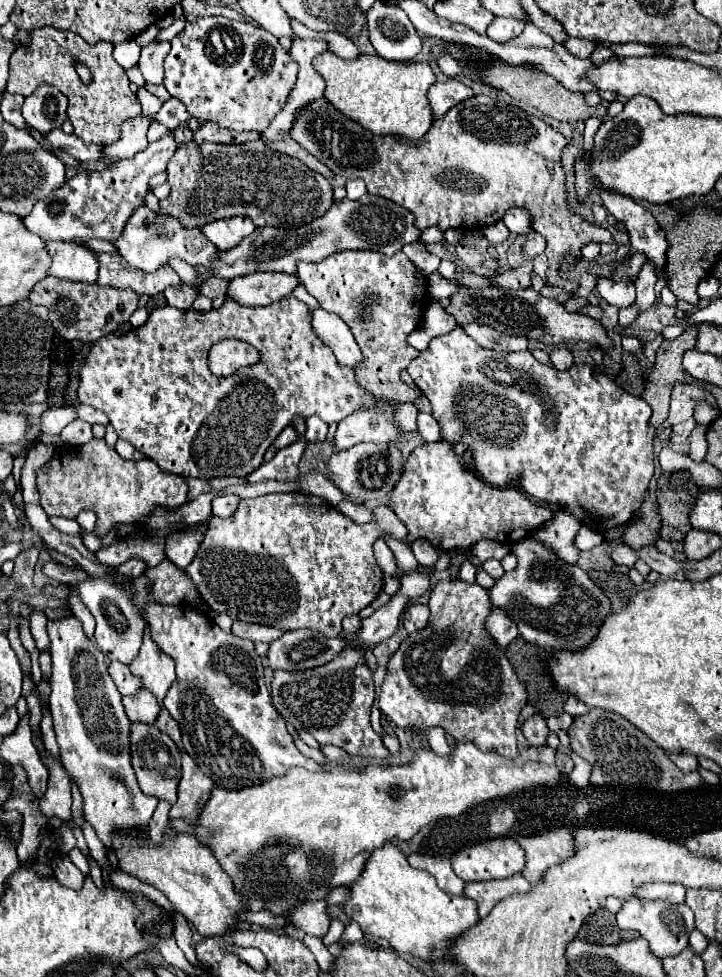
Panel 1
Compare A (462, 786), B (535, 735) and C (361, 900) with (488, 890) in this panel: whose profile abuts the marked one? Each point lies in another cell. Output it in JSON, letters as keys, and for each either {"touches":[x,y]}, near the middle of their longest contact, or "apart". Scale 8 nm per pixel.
{"A":"apart","B":"apart","C":{"touches":[472,902]}}

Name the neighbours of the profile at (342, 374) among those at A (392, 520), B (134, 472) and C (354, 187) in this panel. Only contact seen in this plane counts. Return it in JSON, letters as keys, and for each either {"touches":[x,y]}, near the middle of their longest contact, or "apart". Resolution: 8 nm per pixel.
{"A":"apart","B":{"touches":[163,470]},"C":"apart"}

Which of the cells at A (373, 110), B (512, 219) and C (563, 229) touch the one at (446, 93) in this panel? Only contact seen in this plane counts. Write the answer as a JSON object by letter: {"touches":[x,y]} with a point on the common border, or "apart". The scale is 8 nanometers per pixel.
{"A":{"touches":[428,101]},"B":"apart","C":{"touches":[452,107]}}

